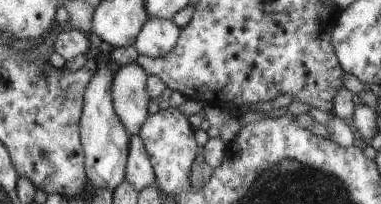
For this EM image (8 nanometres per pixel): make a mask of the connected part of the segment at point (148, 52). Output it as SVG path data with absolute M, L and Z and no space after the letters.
M149 17L135 42L138 55L148 58L164 58L177 45L181 35L171 19Z

